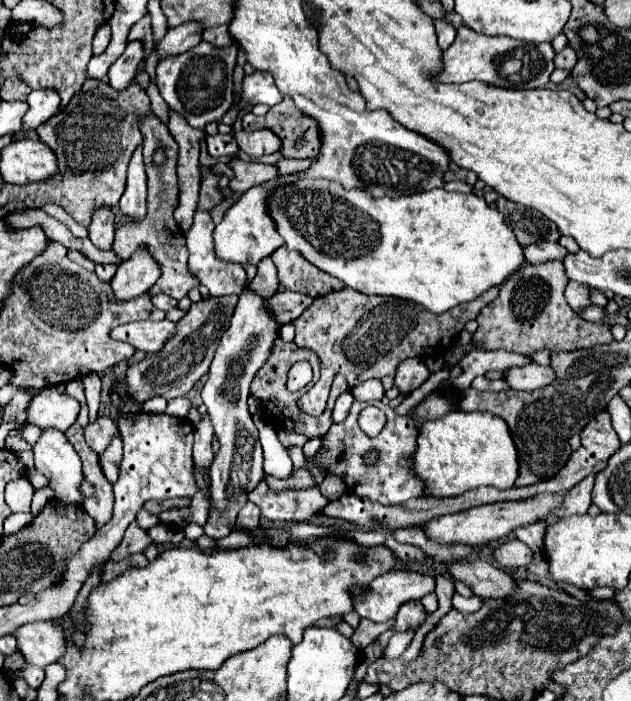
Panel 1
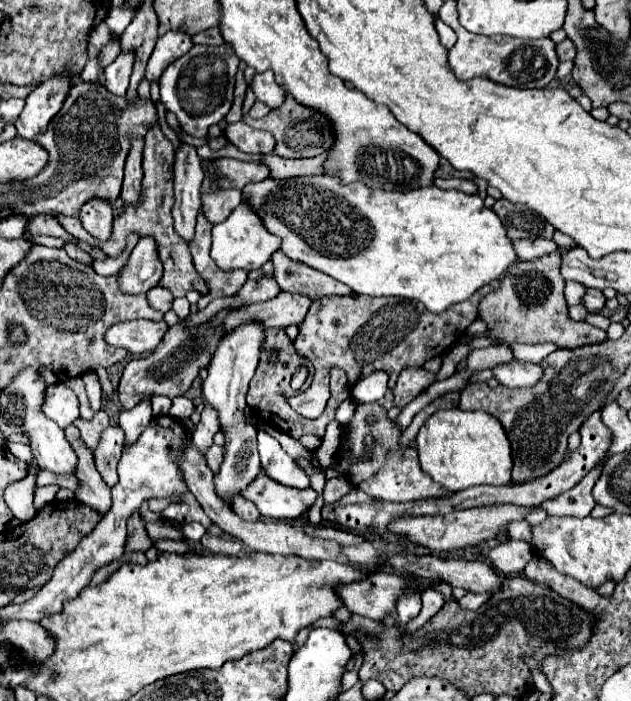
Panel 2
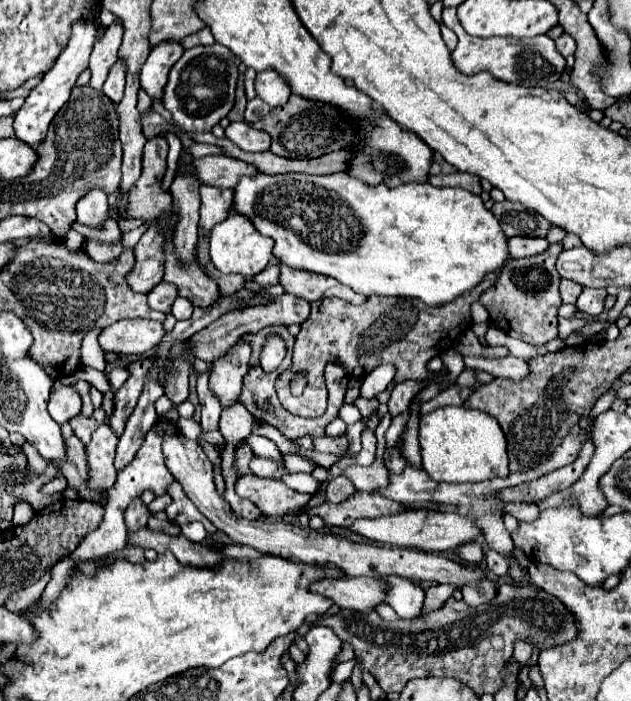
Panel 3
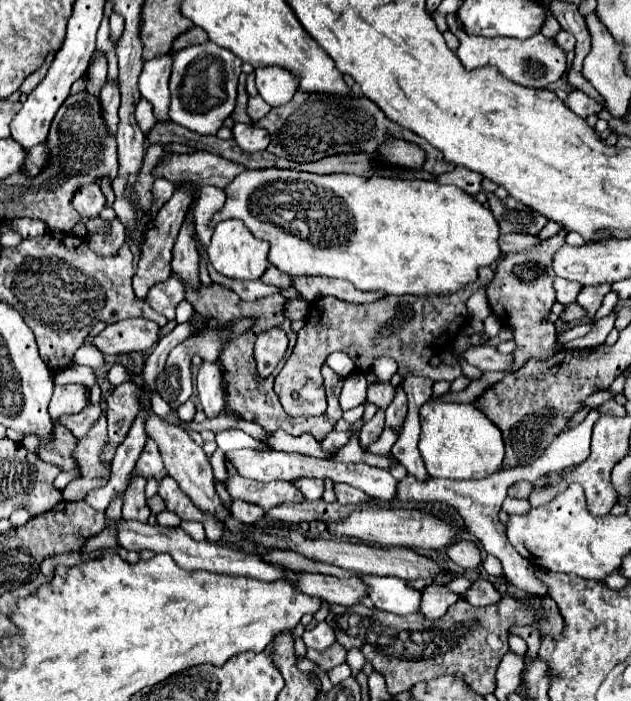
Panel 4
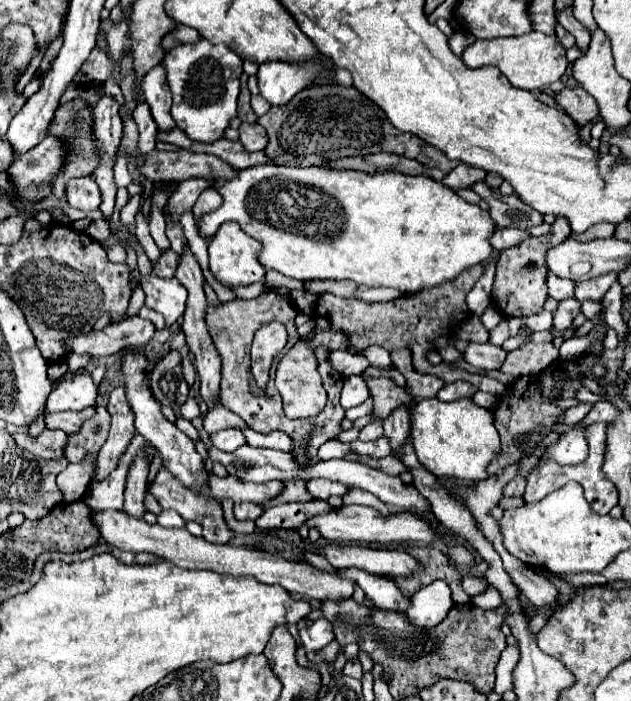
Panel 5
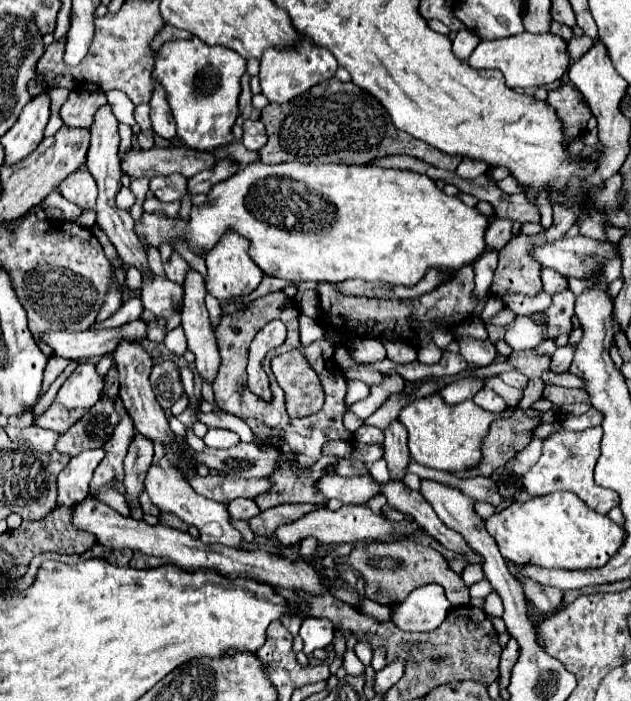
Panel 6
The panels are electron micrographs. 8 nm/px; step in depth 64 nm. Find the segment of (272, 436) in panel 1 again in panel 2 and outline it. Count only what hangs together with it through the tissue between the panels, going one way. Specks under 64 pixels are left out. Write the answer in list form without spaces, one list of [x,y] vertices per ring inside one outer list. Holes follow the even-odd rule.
[[[262,428],[258,432],[258,450],[260,450],[260,460],[262,460],[262,470],[266,476],[270,476],[272,480],[284,486],[292,486],[292,488],[310,486],[308,476],[294,464],[294,458],[290,458],[282,450],[280,442]]]

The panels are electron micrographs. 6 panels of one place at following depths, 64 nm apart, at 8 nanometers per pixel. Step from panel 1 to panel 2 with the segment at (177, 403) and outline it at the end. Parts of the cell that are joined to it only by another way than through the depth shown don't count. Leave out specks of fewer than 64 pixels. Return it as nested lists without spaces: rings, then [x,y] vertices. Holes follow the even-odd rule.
[[[178,396],[172,399],[169,415],[182,421],[189,418],[194,410],[195,406],[191,400],[184,396]]]

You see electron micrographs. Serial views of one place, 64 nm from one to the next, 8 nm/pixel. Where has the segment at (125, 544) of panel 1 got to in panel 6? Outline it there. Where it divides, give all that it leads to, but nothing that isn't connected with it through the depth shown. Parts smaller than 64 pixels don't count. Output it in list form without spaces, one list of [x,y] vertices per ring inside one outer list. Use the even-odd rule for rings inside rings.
[[[136,434],[136,440],[130,444],[128,456],[124,458],[124,496],[128,504],[138,500],[144,492],[144,476],[152,464],[152,456],[154,444],[148,438]]]

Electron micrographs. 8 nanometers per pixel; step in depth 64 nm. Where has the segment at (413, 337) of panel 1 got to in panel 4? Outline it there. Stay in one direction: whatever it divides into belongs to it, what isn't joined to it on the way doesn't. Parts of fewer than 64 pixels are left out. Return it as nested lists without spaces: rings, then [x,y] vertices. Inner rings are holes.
[[[480,268],[480,278],[476,280],[476,284],[462,288],[462,292],[456,292],[456,296],[448,296],[448,300],[420,300],[420,296],[384,296],[370,304],[350,304],[334,296],[324,296],[312,302],[306,326],[298,332],[296,346],[274,382],[274,390],[286,414],[320,416],[326,412],[326,394],[324,394],[320,368],[326,362],[326,358],[336,350],[348,354],[356,364],[356,372],[362,372],[362,374],[366,374],[374,366],[376,358],[388,356],[398,362],[398,374],[402,378],[406,378],[408,374],[414,374],[430,380],[452,382],[462,374],[462,370],[460,366],[446,366],[446,364],[440,364],[436,368],[430,366],[432,336],[434,336],[434,354],[440,354],[448,346],[452,346],[452,342],[456,340],[456,336],[464,326],[464,318],[466,318],[466,324],[470,320],[466,310],[468,298],[478,288],[488,286],[492,278],[494,278],[492,268]],[[462,310],[466,312],[466,316]],[[428,336],[430,340],[426,350],[418,352],[418,340],[424,340]],[[294,392],[298,392],[296,398],[292,396]]]

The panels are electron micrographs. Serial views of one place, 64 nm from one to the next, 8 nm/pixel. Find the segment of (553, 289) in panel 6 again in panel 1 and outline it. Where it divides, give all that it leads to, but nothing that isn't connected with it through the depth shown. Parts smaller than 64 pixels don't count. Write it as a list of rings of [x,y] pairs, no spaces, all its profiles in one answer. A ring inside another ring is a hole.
[[[570,280],[568,286],[566,286],[566,292],[564,292],[566,300],[568,300],[568,306],[574,310],[574,312],[582,312],[584,308],[592,306],[592,300],[590,300],[590,288],[580,284],[580,282],[574,282]]]

